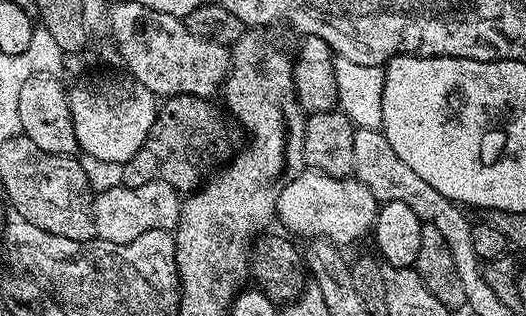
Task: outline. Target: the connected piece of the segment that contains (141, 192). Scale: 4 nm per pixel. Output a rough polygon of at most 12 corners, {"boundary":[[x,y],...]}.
{"boundary":[[166,183],[116,185],[93,200],[96,238],[173,231],[182,196]]}

